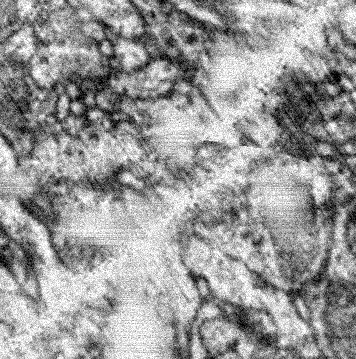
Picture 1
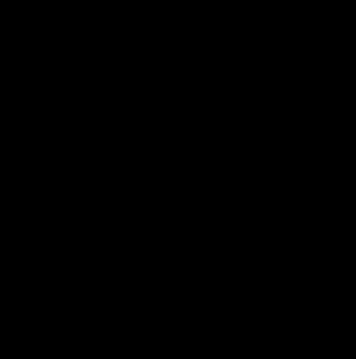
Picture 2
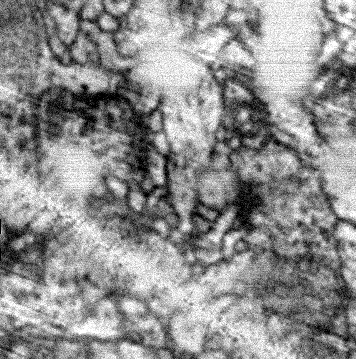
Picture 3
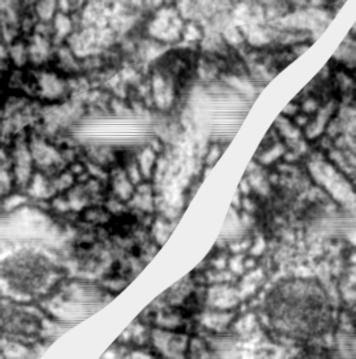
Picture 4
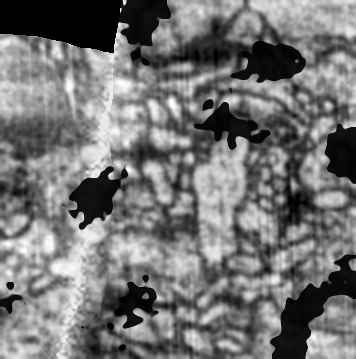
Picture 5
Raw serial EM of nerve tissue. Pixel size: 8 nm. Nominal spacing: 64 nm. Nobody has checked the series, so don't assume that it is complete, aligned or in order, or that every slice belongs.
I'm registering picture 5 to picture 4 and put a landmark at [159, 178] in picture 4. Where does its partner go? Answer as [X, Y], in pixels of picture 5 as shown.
[200, 185]

